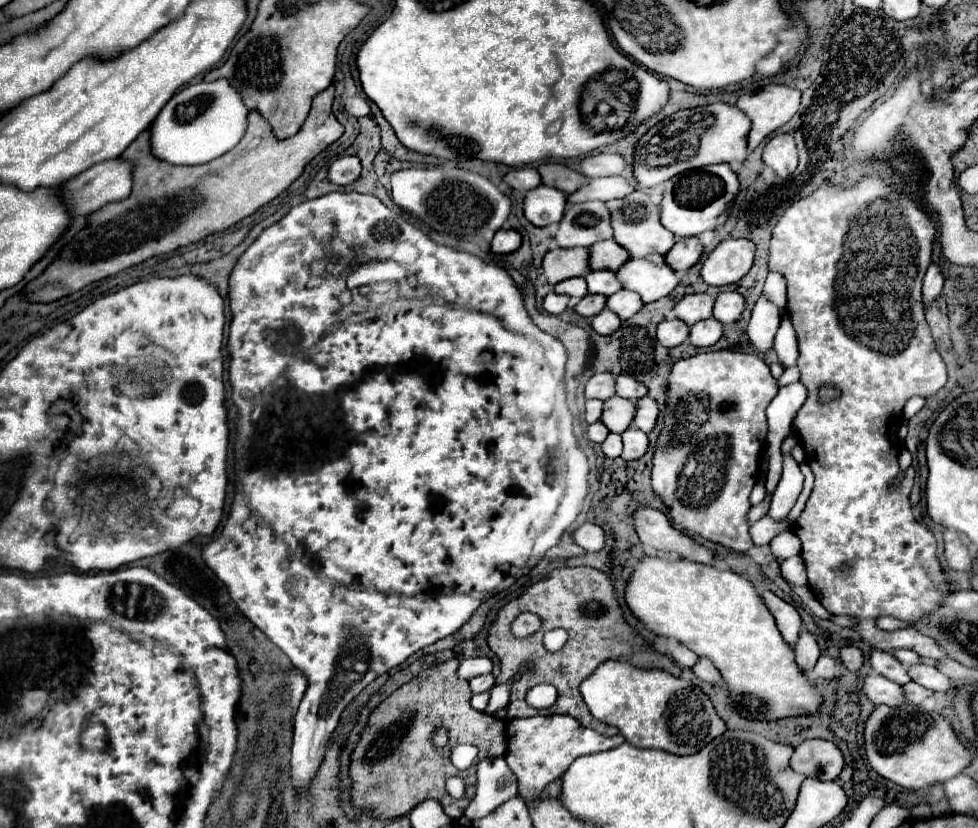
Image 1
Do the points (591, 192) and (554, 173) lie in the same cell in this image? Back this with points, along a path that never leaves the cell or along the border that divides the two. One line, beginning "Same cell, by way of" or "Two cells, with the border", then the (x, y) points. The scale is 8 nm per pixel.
Two cells, with the border (566, 195), (574, 193), (583, 185), (586, 185), (590, 180)

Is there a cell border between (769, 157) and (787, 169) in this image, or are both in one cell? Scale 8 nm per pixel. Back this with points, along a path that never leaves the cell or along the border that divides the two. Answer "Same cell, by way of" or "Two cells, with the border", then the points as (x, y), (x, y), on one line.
Same cell, by way of (779, 164)

